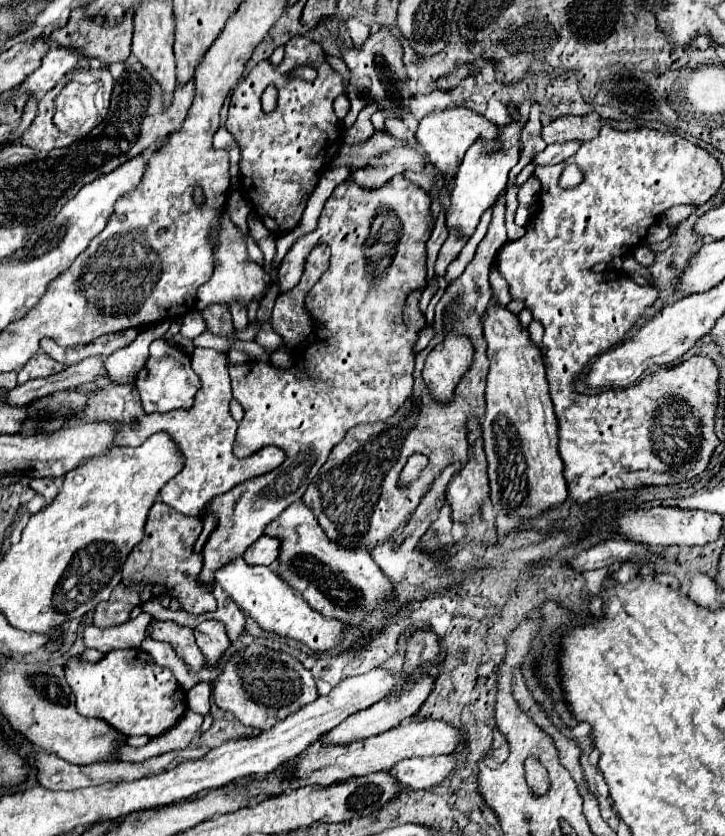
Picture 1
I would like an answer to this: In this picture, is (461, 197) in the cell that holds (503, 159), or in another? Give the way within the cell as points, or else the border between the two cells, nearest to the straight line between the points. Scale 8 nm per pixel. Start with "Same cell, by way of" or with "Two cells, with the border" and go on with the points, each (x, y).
Same cell, by way of (484, 180)

